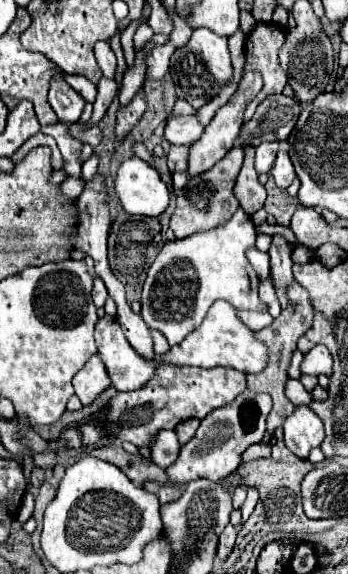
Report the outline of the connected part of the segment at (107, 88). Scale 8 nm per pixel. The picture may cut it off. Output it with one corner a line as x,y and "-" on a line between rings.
103,76
103,78
99,80
99,84
97,84
97,98
95,98
95,102
93,102
93,116
91,116
91,120
87,122
89,126
93,126
95,122
99,122
99,120
103,118
103,114
107,112
111,100
115,98
115,94
117,94
117,84
115,84
115,80
109,80
109,78

